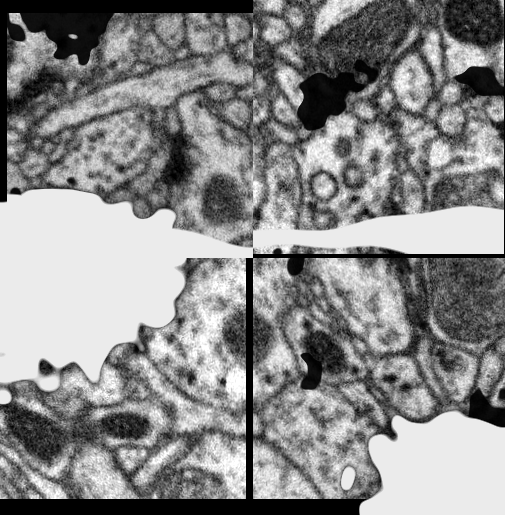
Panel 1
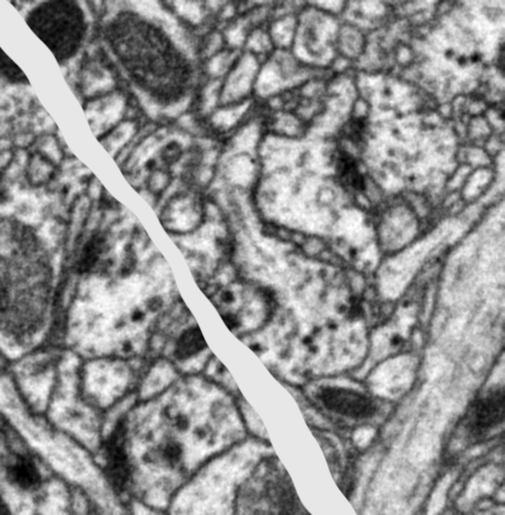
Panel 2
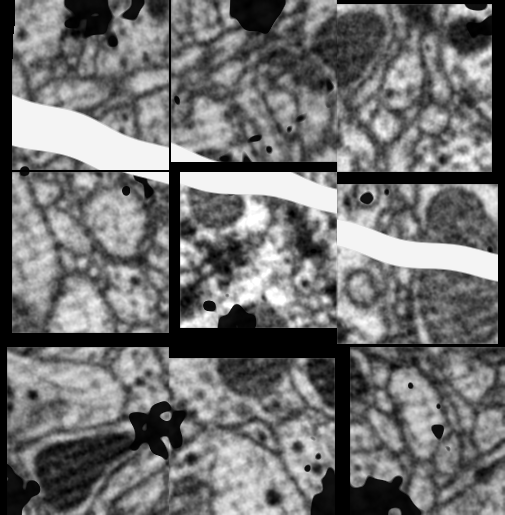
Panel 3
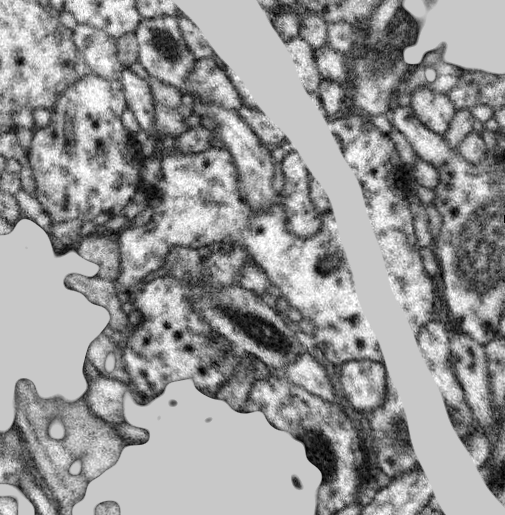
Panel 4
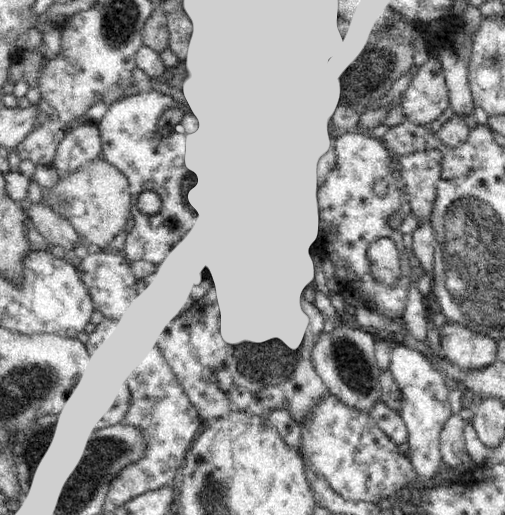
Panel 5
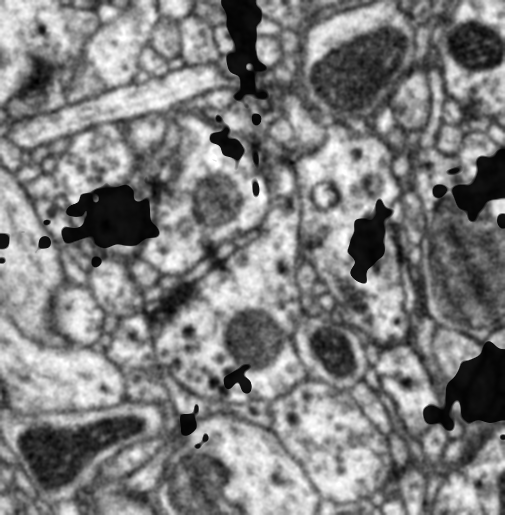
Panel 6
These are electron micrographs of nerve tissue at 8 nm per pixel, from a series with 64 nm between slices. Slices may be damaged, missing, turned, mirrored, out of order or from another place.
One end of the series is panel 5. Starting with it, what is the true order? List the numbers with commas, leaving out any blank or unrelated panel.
5, 3, 6, 1, 2, 4

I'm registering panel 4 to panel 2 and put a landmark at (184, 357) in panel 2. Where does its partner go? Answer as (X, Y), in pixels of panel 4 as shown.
(293, 362)

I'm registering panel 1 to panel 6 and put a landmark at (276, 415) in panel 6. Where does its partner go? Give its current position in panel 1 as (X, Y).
(275, 421)

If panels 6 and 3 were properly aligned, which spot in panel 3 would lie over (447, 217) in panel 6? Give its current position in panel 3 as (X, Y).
(441, 219)

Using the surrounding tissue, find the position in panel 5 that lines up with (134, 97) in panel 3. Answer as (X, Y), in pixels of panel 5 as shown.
(98, 113)

